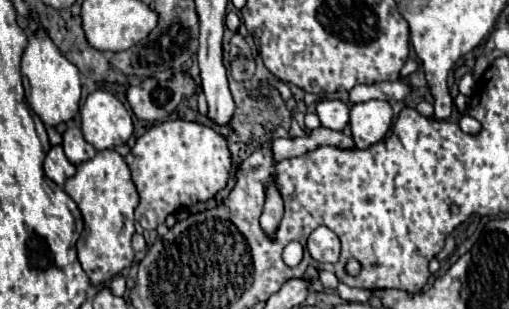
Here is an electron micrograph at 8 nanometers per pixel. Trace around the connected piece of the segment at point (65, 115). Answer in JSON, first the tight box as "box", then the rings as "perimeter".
{"box":[21,29,81,127],"perimeter":[[[39,29],[35,35],[29,35],[29,45],[25,49],[21,63],[21,75],[23,75],[27,101],[45,125],[57,127],[59,123],[67,123],[77,115],[81,99],[79,69],[59,53],[59,49],[45,35],[43,29]]]}

